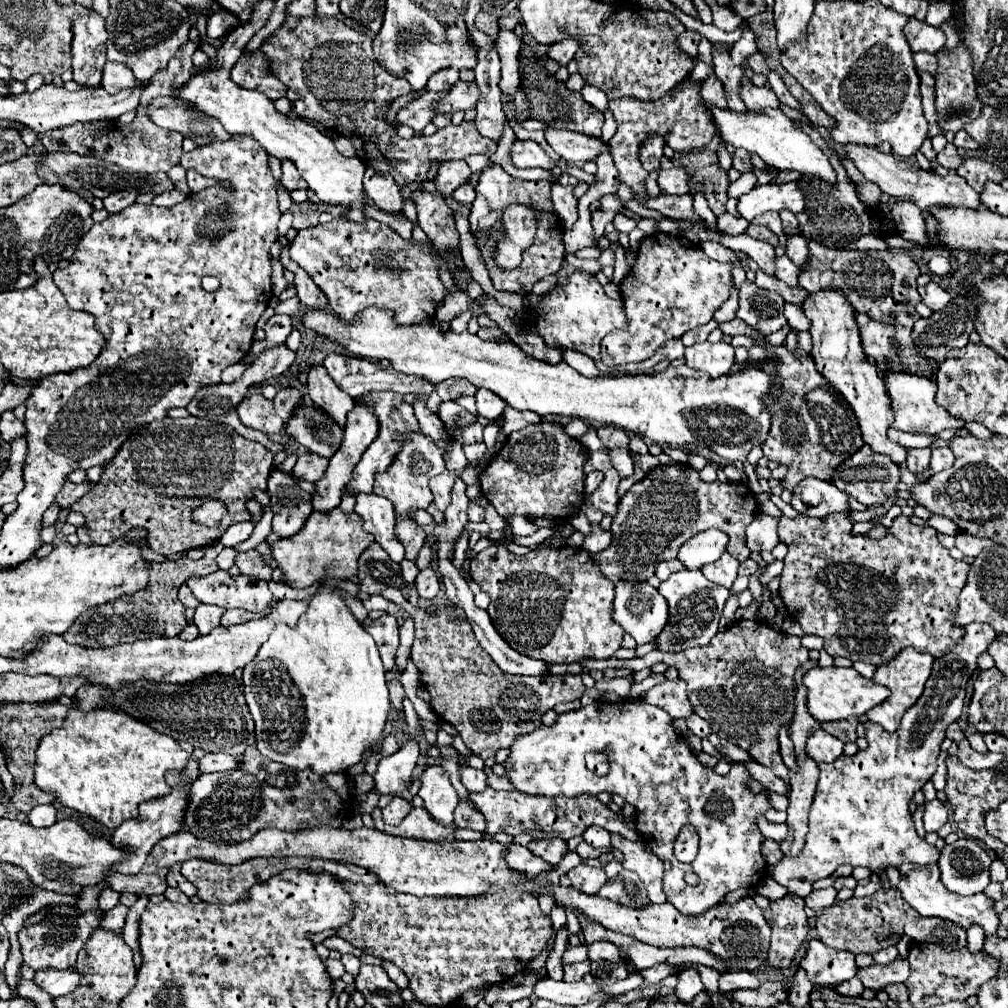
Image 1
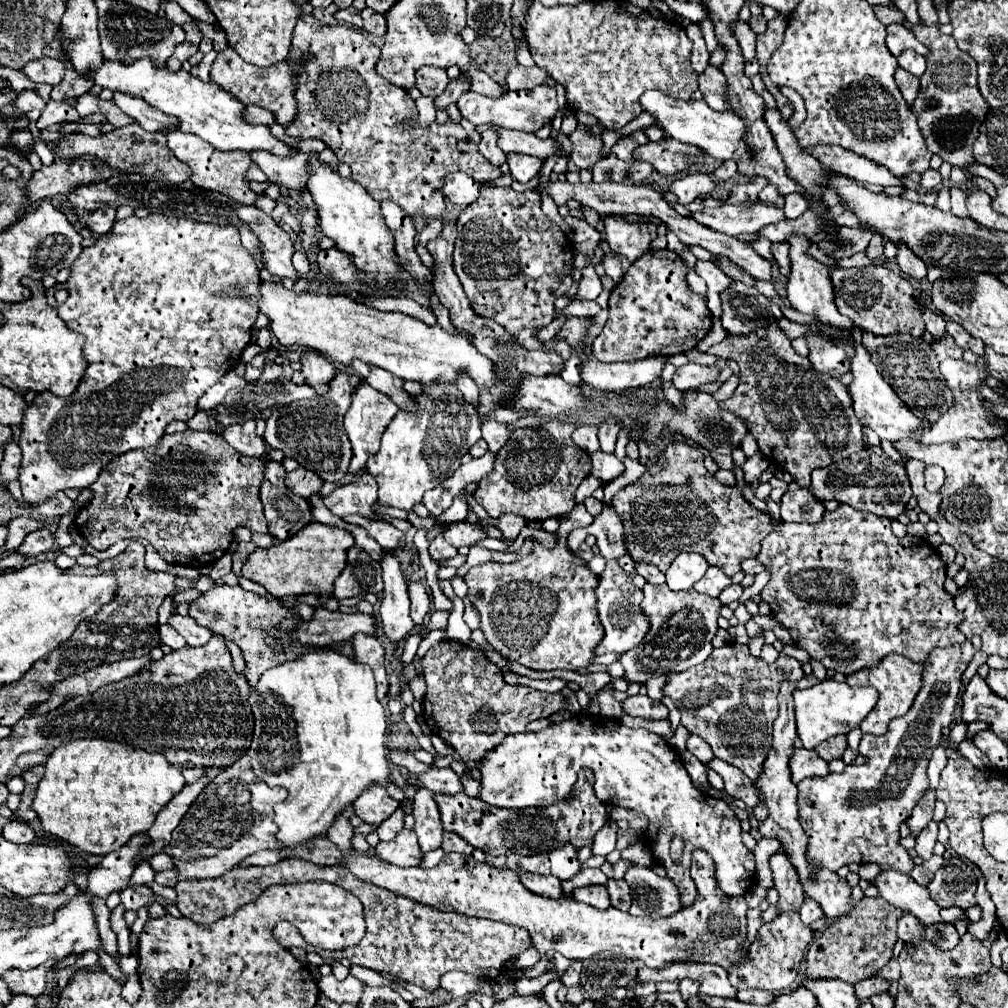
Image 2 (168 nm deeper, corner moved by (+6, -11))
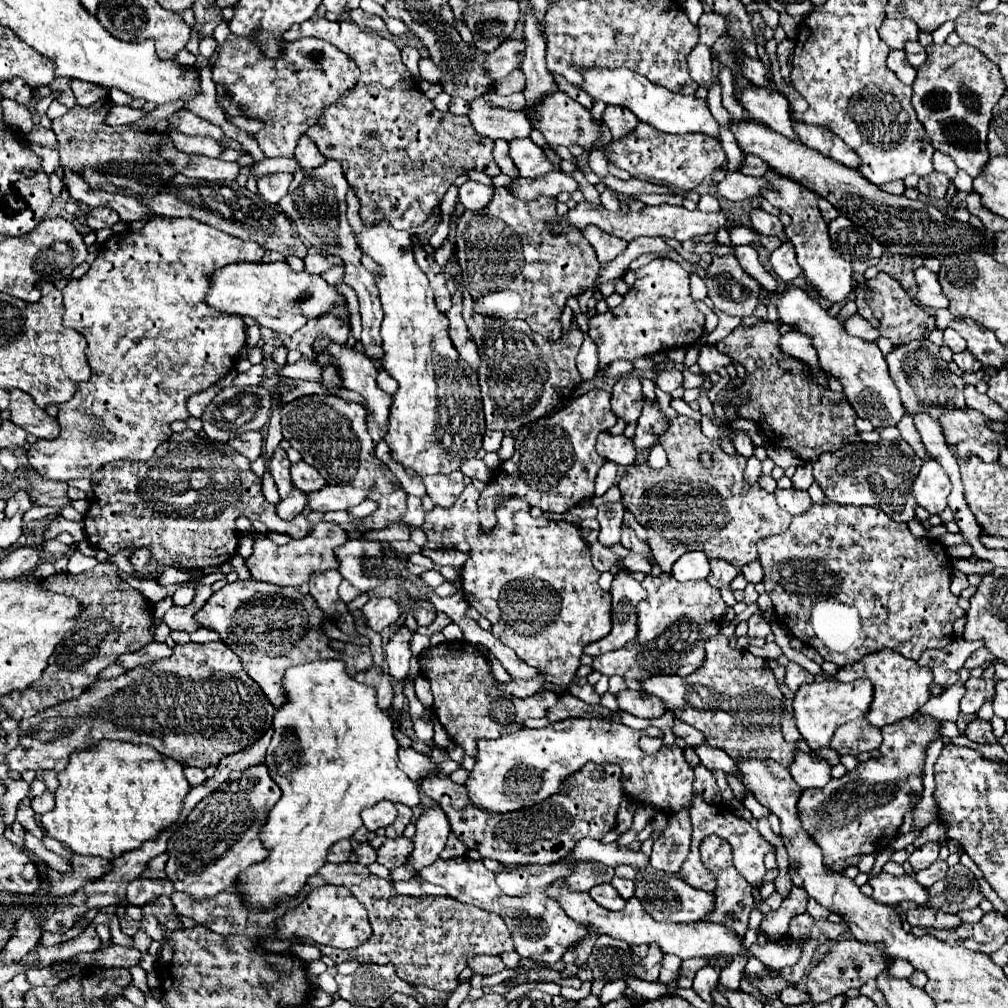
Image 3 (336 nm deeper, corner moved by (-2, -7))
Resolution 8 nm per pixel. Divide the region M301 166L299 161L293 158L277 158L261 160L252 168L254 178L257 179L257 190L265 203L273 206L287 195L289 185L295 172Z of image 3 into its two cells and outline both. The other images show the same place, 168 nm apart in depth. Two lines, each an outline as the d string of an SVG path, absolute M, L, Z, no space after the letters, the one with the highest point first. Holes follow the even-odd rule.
M294 157L277 159L265 158L265 160L261 160L261 162L254 164L252 172L255 176L254 178L259 179L261 176L266 176L266 174L272 172L289 172L295 174L299 169L301 169L299 161L296 161Z
M272 172L257 179L257 190L265 203L273 206L287 195L289 185L294 178L294 174L289 172Z

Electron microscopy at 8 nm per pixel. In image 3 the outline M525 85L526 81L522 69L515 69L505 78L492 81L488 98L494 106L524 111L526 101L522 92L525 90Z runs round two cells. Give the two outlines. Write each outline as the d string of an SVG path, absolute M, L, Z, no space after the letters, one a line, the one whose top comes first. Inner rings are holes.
M515 69L505 78L492 81L491 89L498 95L508 96L522 93L525 90L525 85L526 81L522 69Z
M490 88L490 90L488 91L488 98L490 98L490 102L493 103L494 106L504 107L510 110L517 111L524 111L524 109L526 108L526 101L522 93L501 96Z

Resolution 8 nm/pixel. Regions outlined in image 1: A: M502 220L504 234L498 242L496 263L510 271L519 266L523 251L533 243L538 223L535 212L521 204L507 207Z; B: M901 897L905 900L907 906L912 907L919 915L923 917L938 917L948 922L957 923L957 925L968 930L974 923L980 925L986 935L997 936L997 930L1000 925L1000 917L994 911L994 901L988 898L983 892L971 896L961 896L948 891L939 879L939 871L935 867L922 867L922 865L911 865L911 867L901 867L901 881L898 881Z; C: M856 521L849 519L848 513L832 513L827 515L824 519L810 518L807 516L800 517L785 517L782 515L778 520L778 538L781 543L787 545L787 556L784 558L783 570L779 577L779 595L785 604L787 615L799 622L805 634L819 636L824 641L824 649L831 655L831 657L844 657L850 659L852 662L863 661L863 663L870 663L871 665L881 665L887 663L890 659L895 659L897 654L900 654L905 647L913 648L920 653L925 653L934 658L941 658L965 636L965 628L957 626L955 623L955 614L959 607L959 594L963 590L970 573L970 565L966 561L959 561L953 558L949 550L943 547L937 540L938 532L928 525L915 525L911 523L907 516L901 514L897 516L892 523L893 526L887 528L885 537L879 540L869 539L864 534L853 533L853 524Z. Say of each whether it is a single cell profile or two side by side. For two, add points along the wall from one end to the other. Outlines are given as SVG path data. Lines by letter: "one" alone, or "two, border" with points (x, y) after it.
A: one
B: one
C: one

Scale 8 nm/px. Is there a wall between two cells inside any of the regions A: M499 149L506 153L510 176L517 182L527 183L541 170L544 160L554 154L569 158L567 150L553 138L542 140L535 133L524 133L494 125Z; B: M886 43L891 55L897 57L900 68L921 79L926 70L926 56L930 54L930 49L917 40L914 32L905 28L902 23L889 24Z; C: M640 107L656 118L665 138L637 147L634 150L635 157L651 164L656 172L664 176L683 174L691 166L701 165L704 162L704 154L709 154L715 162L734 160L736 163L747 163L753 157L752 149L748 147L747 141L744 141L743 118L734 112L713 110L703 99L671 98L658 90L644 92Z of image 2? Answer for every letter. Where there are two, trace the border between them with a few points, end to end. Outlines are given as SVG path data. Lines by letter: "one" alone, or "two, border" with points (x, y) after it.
A: two, border (506, 154), (510, 152), (529, 153), (542, 161)
B: two, border (897, 57), (908, 48), (925, 57)
C: two, border (665, 137), (690, 143), (704, 153)

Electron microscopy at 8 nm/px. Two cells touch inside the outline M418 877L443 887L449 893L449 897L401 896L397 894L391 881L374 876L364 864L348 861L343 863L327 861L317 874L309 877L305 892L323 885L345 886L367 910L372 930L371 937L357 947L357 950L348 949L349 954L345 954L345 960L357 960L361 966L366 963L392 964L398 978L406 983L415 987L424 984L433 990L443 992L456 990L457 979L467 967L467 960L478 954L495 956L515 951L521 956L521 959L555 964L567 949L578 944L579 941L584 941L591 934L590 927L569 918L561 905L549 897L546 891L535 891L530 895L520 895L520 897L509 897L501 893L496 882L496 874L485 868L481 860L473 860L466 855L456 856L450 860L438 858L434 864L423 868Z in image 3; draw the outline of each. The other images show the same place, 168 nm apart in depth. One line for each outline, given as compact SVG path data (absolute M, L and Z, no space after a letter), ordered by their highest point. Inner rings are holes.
M466 855L456 856L450 860L438 858L434 864L423 868L418 877L443 887L454 900L499 914L511 933L514 951L521 959L555 964L567 949L579 941L584 941L591 934L590 927L569 918L561 905L549 897L546 891L535 891L520 897L509 897L501 893L496 882L496 874L485 868L481 860L473 860Z
M327 861L326 865L323 865L317 874L309 877L305 892L323 885L345 886L368 912L368 920L372 930L371 937L360 947L357 947L357 950L348 949L349 954L345 954L345 960L357 960L361 966L366 963L375 965L392 964L396 969L398 978L412 986L417 987L424 984L433 990L454 992L457 979L467 967L469 958L478 954L495 956L514 951L511 933L499 914L486 912L486 910L477 906L464 904L464 902L459 902L451 897L401 896L397 894L391 881L374 876L364 864L348 861L329 863Z

